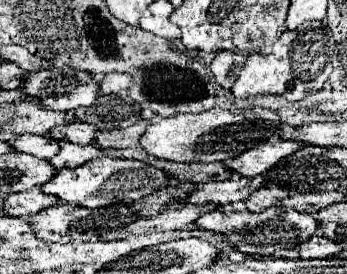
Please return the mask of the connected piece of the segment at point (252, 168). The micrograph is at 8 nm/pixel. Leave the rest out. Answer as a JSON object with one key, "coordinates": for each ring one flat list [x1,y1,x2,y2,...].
{"coordinates":[[274,140,274,142,262,142,254,148,242,152,234,160,226,162,226,168,240,174,240,176,258,176,268,172,274,164,278,164,284,156,290,156,302,148,300,144,292,144,290,140]]}

